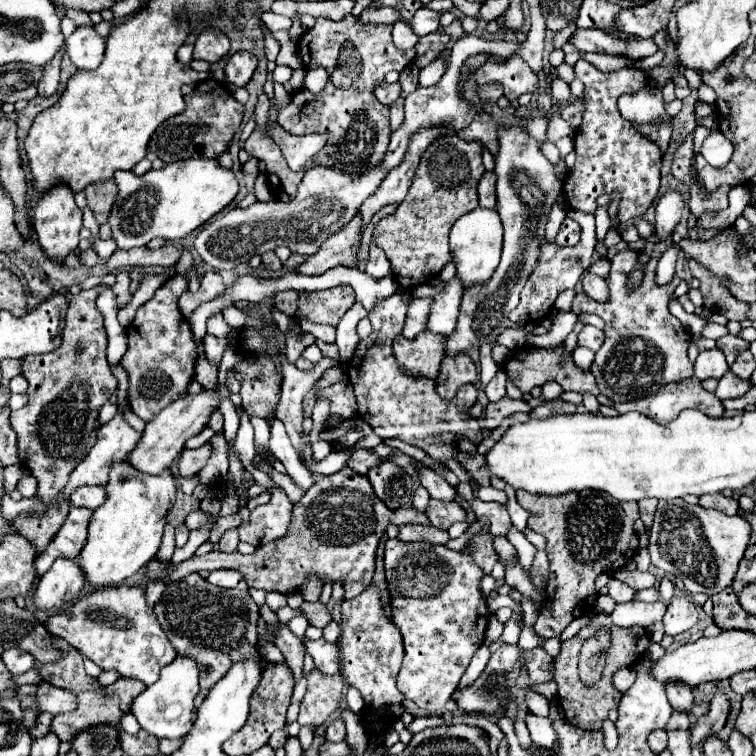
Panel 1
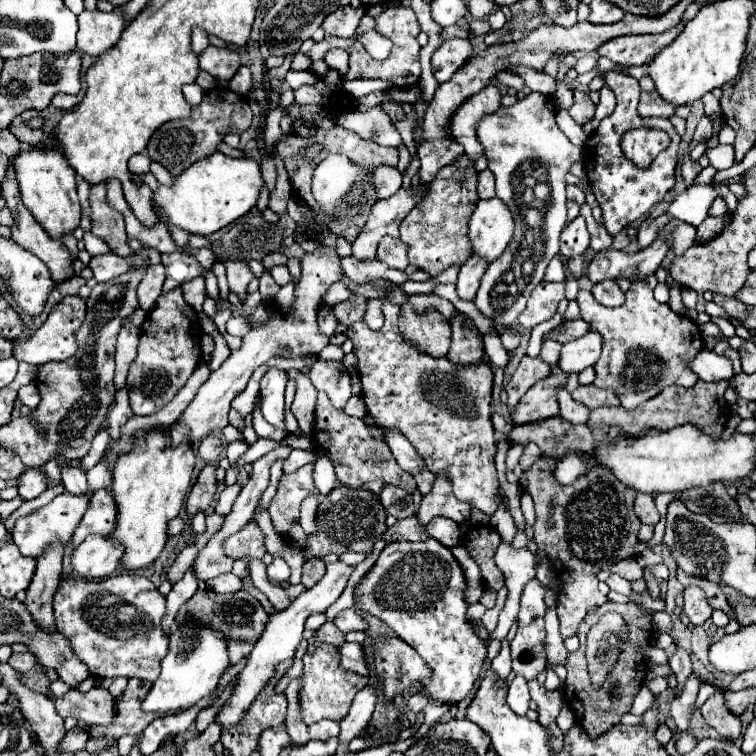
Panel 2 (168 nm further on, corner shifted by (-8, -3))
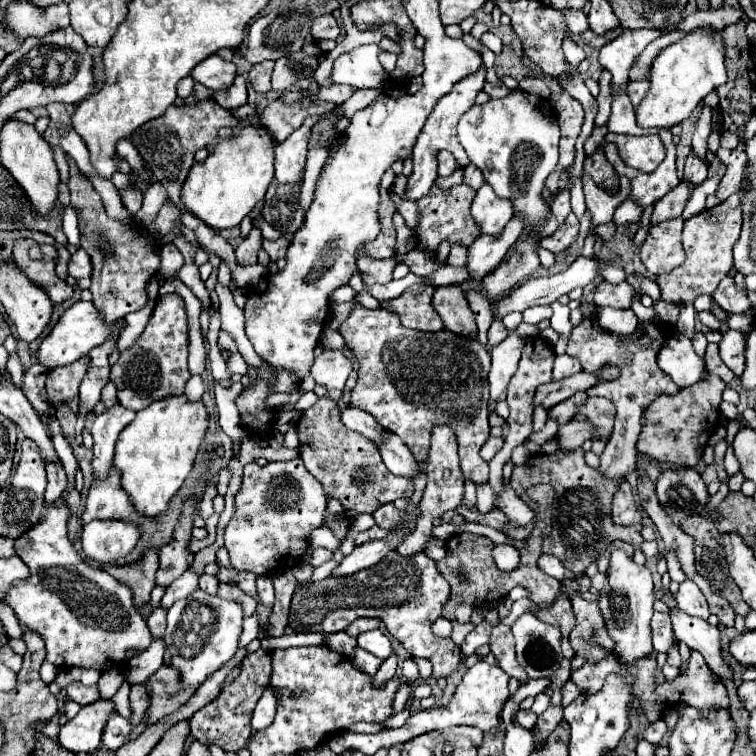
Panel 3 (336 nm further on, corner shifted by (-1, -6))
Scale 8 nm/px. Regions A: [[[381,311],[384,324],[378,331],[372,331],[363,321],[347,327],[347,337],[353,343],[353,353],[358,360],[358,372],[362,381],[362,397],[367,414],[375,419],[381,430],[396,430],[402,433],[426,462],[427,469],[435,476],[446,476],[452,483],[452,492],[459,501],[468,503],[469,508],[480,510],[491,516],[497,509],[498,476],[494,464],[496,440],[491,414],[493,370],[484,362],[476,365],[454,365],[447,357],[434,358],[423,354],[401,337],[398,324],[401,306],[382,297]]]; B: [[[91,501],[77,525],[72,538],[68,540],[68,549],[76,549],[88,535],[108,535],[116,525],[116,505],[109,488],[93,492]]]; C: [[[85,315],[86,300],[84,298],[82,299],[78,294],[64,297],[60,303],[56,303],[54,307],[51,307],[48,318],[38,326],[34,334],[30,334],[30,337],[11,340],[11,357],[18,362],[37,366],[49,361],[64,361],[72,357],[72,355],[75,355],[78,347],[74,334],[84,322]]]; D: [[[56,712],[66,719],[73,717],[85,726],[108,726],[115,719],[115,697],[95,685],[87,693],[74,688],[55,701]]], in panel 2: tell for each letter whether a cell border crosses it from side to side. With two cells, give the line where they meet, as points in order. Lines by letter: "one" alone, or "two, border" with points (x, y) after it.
A: one
B: one
C: one
D: one

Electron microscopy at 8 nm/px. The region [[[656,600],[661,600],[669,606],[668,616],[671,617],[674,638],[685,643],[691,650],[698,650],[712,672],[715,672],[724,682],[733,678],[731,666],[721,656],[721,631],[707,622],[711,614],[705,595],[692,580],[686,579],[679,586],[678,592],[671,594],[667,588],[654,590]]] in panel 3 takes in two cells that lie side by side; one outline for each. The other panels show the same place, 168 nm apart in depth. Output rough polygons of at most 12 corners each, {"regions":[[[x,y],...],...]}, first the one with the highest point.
{"regions":[[[686,579],[675,594],[679,610],[707,620],[711,614],[705,595]],[[667,588],[654,590],[669,606],[674,638],[698,650],[724,682],[733,678],[721,656],[721,631],[679,610]]]}

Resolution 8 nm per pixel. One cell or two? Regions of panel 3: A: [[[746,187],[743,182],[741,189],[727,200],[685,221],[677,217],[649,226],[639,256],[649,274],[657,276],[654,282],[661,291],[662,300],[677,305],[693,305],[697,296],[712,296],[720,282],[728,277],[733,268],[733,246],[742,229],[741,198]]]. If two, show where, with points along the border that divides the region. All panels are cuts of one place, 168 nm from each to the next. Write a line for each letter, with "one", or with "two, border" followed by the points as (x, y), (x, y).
A: two, border (684, 221), (681, 231), (681, 244), (685, 258), (676, 267), (657, 276)

